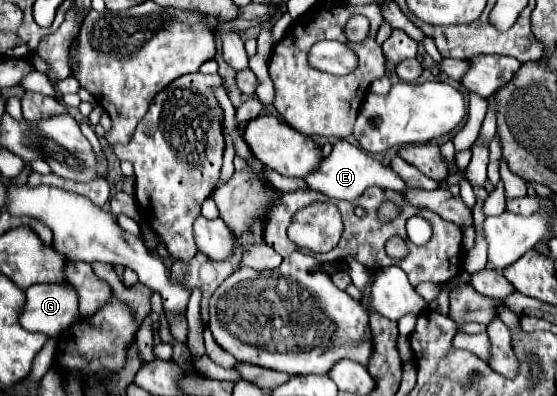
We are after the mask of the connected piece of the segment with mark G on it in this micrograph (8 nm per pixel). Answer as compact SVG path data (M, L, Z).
M34 285L24 291L26 305L18 317L18 323L26 331L44 333L48 337L58 337L78 313L78 295L76 289L66 285Z

